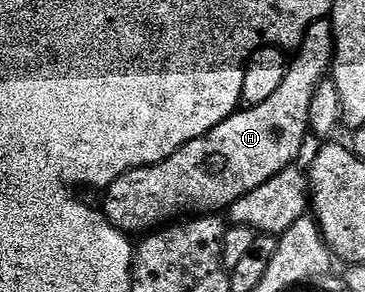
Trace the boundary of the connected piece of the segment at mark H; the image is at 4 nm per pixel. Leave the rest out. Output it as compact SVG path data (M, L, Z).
M325 18L314 22L306 30L304 40L295 49L291 57L286 78L282 78L282 86L266 102L249 108L241 107L232 113L214 130L202 134L202 138L194 138L186 142L170 158L155 161L146 168L132 168L108 185L102 211L116 229L125 234L140 232L148 234L177 218L192 218L197 214L220 214L231 209L233 202L250 194L250 190L258 190L262 182L270 182L274 174L293 167L304 148L304 139L309 139L308 119L310 118L310 98L314 98L314 90L318 90L321 80L331 69L336 58L334 46L334 30L331 19Z

